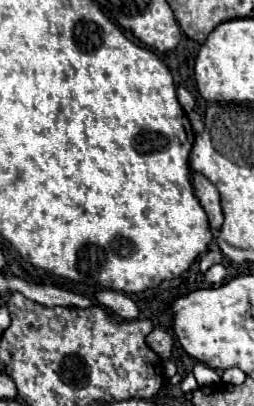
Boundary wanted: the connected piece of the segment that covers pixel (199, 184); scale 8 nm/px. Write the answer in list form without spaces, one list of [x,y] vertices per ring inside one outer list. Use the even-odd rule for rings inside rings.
[[[191,172],[193,176],[193,188],[195,194],[201,202],[201,206],[205,208],[207,216],[209,216],[209,226],[211,230],[219,230],[223,224],[223,210],[221,210],[221,200],[219,200],[219,192],[217,188],[203,176],[197,172]]]

